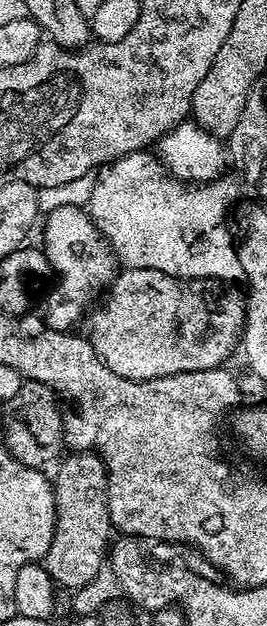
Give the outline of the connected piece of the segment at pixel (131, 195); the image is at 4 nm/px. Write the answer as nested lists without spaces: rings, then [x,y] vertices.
[[[141,153],[126,155],[98,168],[94,176],[95,184],[91,187],[91,196],[87,199],[85,210],[105,243],[111,246],[112,253],[123,262],[124,268],[157,269],[178,279],[238,280],[238,254],[233,241],[231,243],[226,233],[219,228],[223,210],[226,209],[236,184],[226,183],[226,178],[220,177],[202,185],[184,185],[172,179],[158,162],[150,163],[144,157]]]

